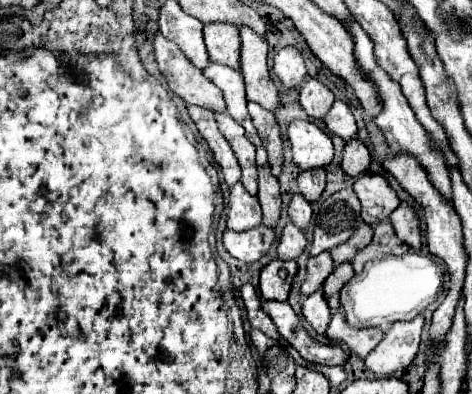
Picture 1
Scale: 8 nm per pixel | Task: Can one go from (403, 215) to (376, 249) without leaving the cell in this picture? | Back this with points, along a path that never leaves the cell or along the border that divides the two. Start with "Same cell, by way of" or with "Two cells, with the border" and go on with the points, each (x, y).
Two cells, with the border (389, 219), (392, 223), (393, 229), (396, 231), (397, 237), (400, 238), (402, 242), (408, 244), (408, 246), (410, 246), (411, 248), (411, 251)

